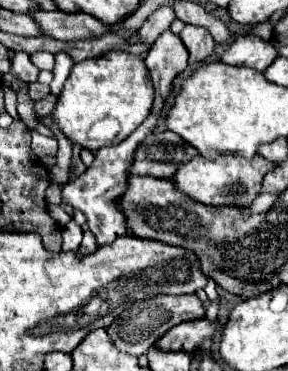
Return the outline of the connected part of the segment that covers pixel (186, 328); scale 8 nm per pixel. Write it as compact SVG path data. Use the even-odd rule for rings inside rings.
M206 318L182 322L178 326L170 328L152 348L160 350L160 352L188 352L188 354L192 354L204 338L214 336L214 328L216 328L216 324L208 322Z

